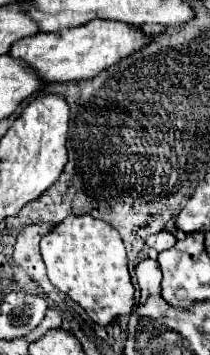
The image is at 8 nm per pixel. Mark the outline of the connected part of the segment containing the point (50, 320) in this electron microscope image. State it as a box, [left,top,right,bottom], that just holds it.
[35,309,61,339]

